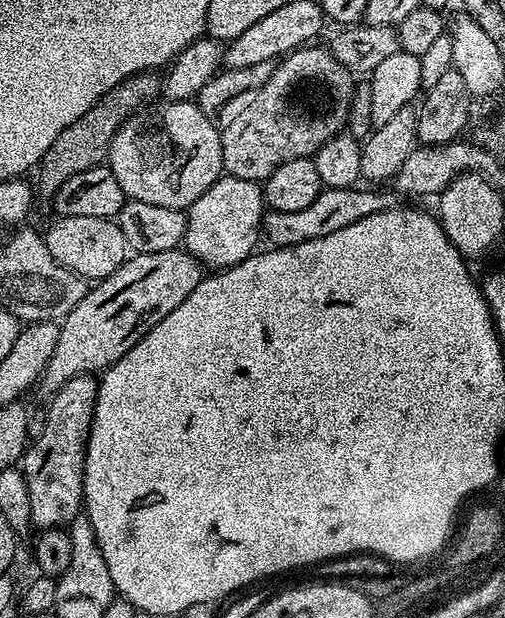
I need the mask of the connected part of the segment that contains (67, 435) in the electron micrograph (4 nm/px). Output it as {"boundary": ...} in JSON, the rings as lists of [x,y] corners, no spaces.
{"boundary":[[[81,373],[69,379],[63,386],[50,394],[47,405],[47,422],[39,434],[34,434],[22,458],[21,468],[25,475],[25,483],[29,487],[29,511],[31,524],[36,530],[57,529],[70,526],[73,518],[80,516],[83,509],[83,476],[85,475],[85,457],[87,455],[87,440],[95,414],[99,377],[90,373]]]}

